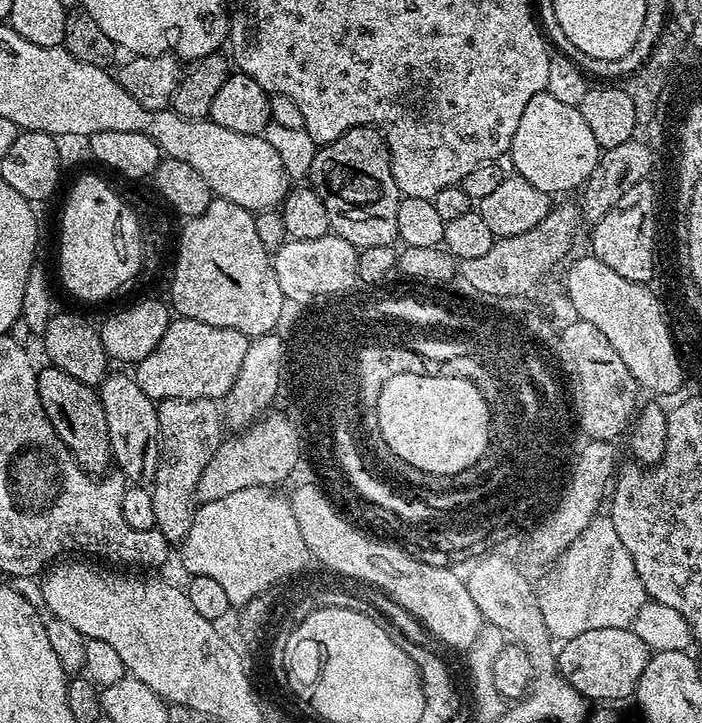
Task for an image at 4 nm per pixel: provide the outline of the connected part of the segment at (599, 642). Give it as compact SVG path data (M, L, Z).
M631 627L587 630L586 633L563 641L559 645L558 651L555 653L556 666L554 671L564 684L571 687L580 696L583 696L585 701L612 702L608 700L624 700L627 696L628 699L635 697L636 687L642 678L642 670L646 670L649 655L650 650L646 646L646 642L642 642L642 638L638 638L638 634L632 631Z

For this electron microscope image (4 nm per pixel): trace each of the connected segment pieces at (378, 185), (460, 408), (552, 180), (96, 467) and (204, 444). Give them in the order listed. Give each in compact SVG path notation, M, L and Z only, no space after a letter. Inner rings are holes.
M371 126L346 130L334 142L317 147L314 166L310 166L307 174L310 186L322 198L326 206L329 229L335 235L350 242L356 249L370 246L395 245L398 237L398 206L402 199L392 173L392 155L388 153L388 143L380 129Z
M398 374L390 378L382 386L376 406L379 437L387 437L392 449L405 455L405 459L413 464L419 464L426 469L436 469L436 472L455 472L464 468L469 461L479 455L484 448L486 426L491 418L489 406L480 392L479 386L471 380L464 379L463 375L432 376L432 374Z
M547 90L534 94L522 113L522 119L518 121L518 130L514 130L514 142L510 149L515 175L526 178L538 190L549 194L555 192L568 192L579 189L584 181L594 170L594 166L600 161L602 149L598 142L594 142L594 134L590 134L590 126L586 126L586 118L582 118L579 107L566 105L549 94Z
M51 366L41 367L36 373L40 408L50 418L50 426L62 438L62 442L72 451L76 465L89 474L104 472L110 468L112 447L110 446L110 430L106 430L106 414L102 410L102 402L97 389L90 384L78 382L78 378L70 378L62 370Z
M162 400L158 404L158 426L162 441L163 455L160 469L150 491L154 498L155 529L160 531L169 542L182 542L190 534L198 504L196 487L206 462L214 458L222 433L222 408L214 400Z

